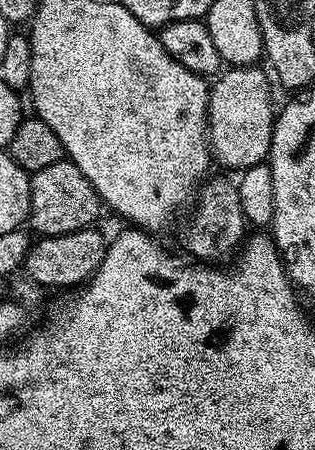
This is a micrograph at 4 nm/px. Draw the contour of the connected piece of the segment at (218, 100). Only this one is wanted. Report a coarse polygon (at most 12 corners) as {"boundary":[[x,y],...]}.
{"boundary":[[258,66],[210,84],[213,159],[251,168],[269,157],[276,104]]}

